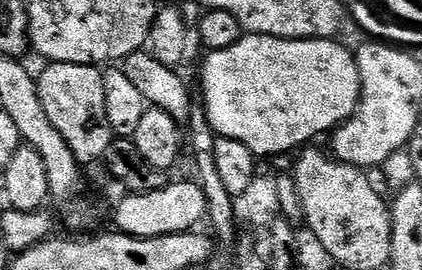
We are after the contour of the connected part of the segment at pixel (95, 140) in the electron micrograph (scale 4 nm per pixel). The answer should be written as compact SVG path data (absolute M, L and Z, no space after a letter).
M55 64L44 65L41 76L36 77L39 90L39 102L47 114L51 126L63 134L71 154L75 154L77 163L88 166L104 161L107 146L114 142L111 122L107 122L107 102L103 98L103 72L92 64Z

